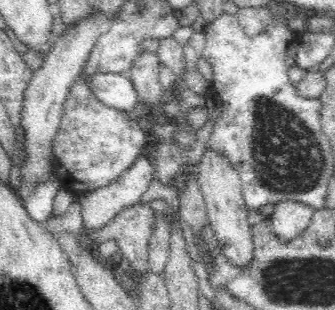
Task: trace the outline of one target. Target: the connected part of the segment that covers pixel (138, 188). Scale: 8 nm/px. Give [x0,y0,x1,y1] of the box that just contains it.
[77,150,155,232]

